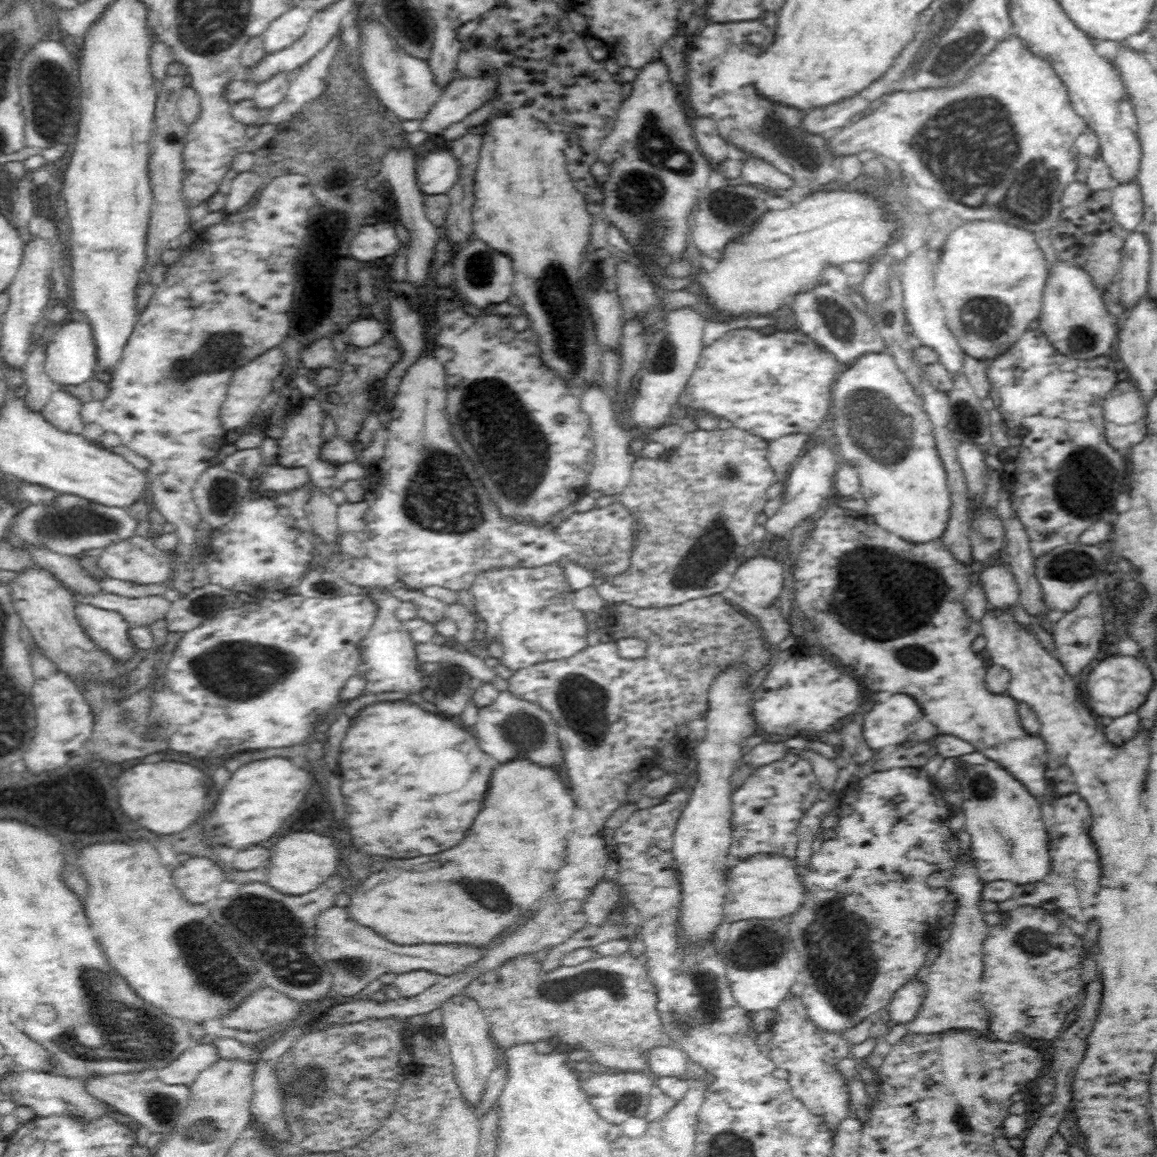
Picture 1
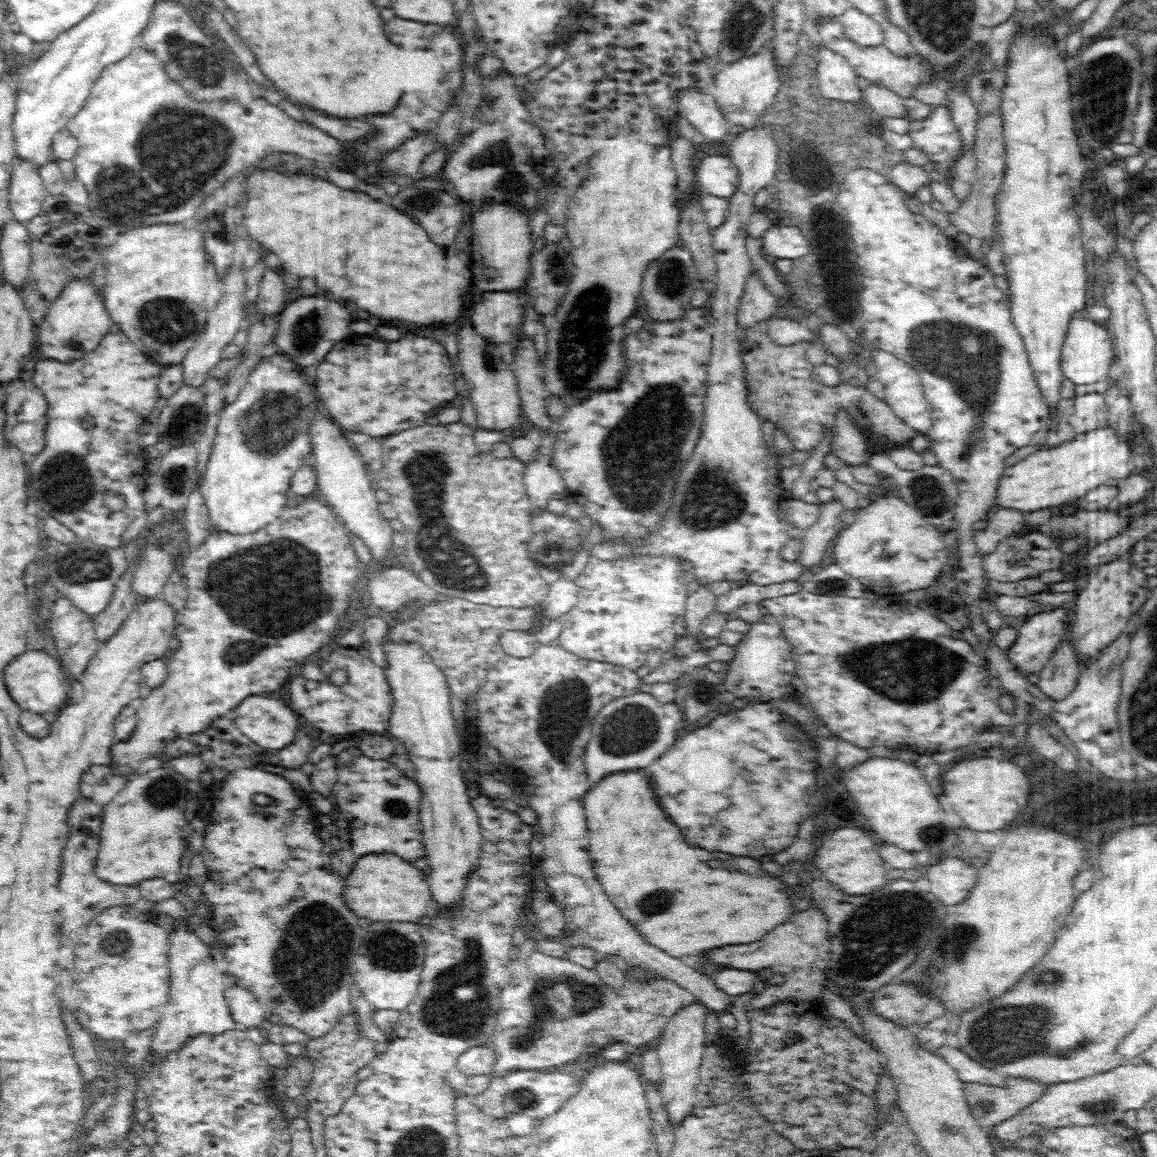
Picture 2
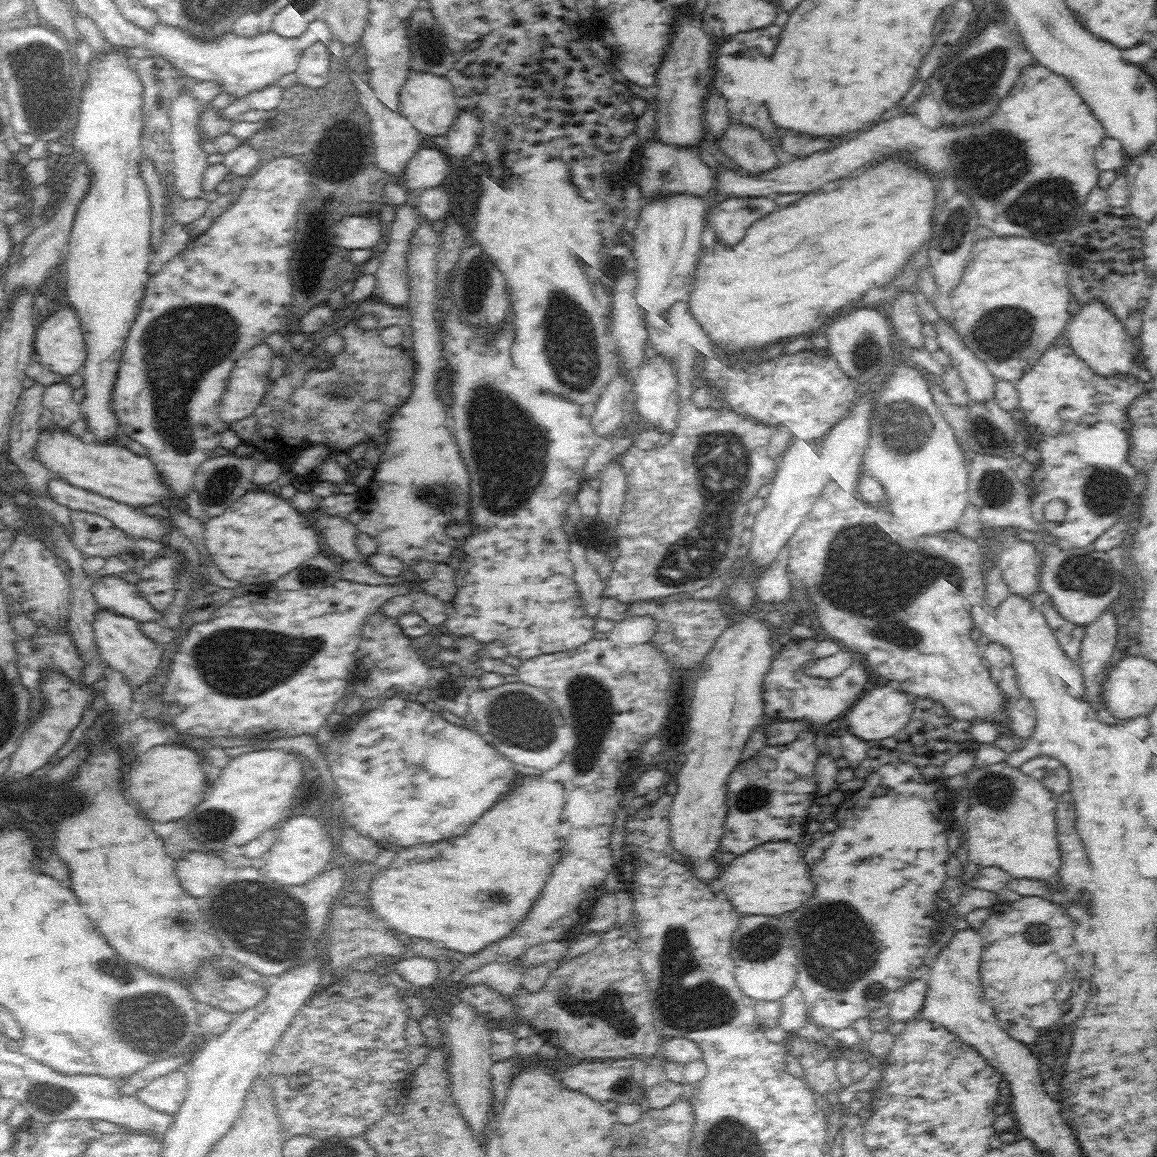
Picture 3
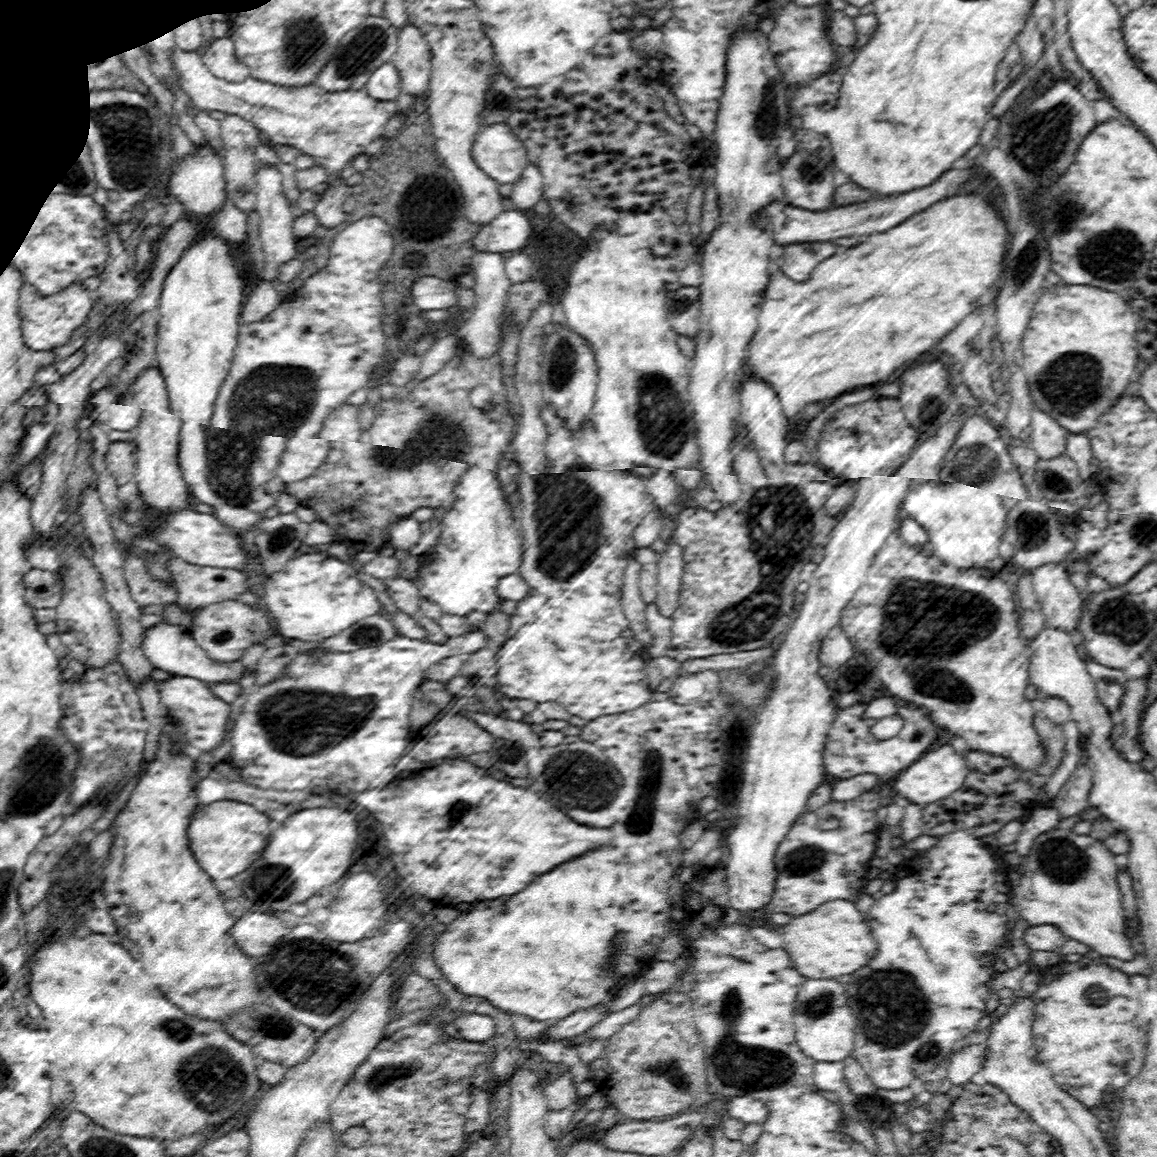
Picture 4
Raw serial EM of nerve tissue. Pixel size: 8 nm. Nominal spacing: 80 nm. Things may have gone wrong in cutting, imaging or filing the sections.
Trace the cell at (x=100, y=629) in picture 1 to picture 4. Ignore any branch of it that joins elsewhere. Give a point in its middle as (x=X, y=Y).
(x=205, y=715)

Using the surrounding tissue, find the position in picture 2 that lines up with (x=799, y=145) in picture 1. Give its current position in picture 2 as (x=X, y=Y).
(x=357, y=145)

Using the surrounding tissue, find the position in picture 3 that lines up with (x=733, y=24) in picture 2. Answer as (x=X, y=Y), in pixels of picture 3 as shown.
(x=434, y=33)

